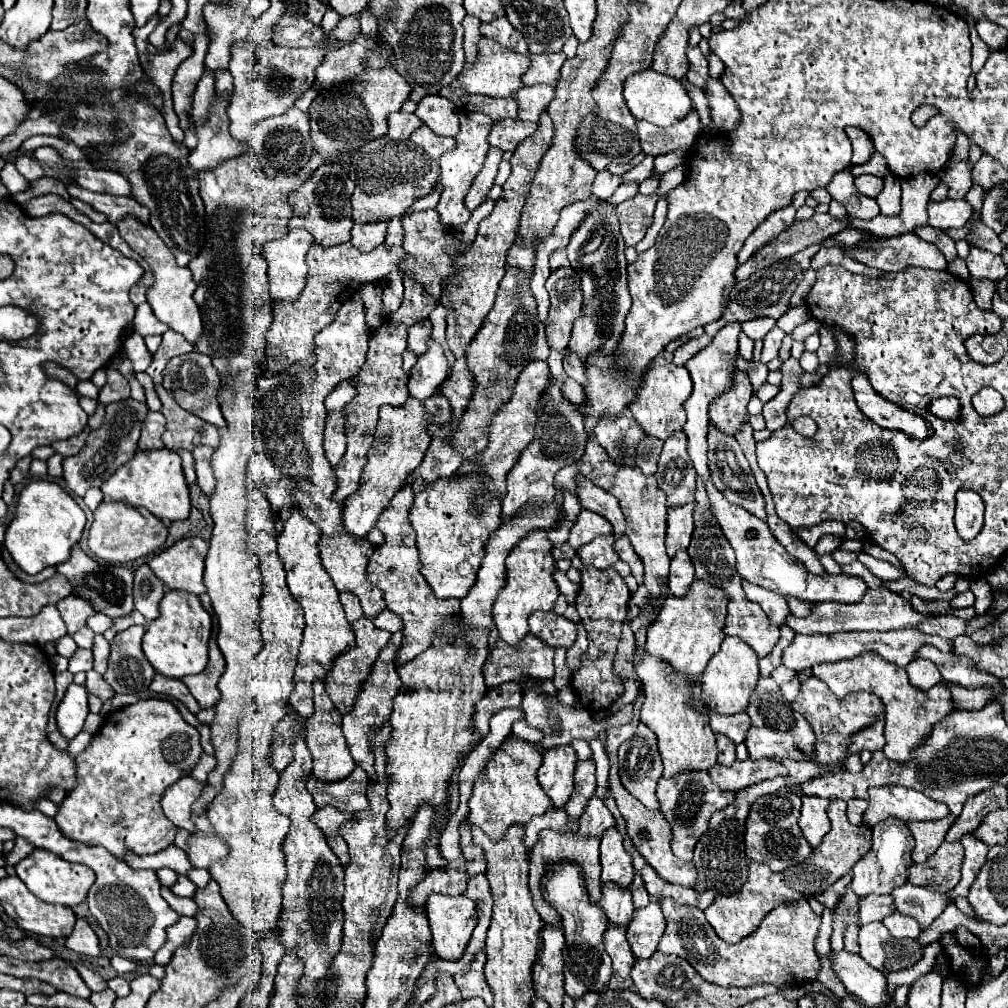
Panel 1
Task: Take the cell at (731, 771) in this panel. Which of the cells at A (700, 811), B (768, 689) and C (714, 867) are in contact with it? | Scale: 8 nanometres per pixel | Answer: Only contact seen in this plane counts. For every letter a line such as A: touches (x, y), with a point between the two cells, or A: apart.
A: touches (717, 785)
B: touches (764, 757)
C: touches (768, 778)

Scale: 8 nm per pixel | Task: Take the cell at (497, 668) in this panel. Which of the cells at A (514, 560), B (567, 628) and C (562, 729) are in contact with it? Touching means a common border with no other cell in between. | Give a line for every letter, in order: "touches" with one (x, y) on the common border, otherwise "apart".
A: touches (512, 644)
B: touches (541, 640)
C: touches (535, 680)

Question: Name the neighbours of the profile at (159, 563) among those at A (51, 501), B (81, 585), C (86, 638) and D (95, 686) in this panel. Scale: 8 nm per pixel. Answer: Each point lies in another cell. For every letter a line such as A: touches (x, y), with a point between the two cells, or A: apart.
A: apart
B: apart
C: apart
D: apart

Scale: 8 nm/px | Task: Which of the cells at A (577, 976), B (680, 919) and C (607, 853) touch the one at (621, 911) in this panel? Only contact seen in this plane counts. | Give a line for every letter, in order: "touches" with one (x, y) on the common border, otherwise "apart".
A: touches (604, 912)
B: apart
C: touches (615, 884)

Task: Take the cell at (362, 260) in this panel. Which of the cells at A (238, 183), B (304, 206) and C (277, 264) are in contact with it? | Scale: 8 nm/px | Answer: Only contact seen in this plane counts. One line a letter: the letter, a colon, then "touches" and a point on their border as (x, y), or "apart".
A: touches (266, 334)
B: touches (331, 245)
C: touches (305, 279)

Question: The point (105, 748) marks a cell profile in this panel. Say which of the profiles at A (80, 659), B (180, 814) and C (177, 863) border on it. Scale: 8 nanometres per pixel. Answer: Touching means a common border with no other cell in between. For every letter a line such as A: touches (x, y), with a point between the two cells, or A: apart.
A: apart
B: touches (162, 796)
C: touches (146, 854)

